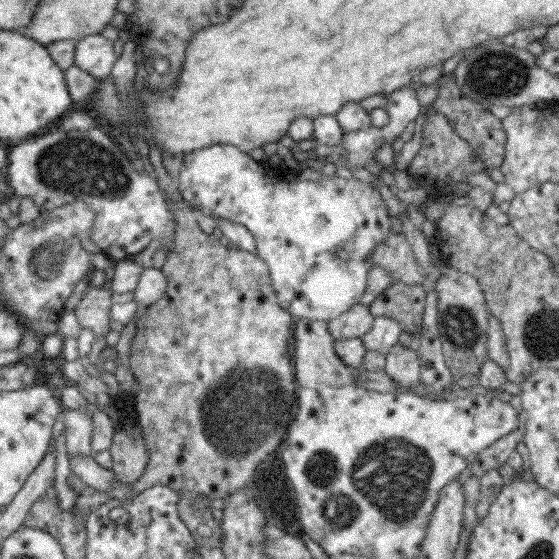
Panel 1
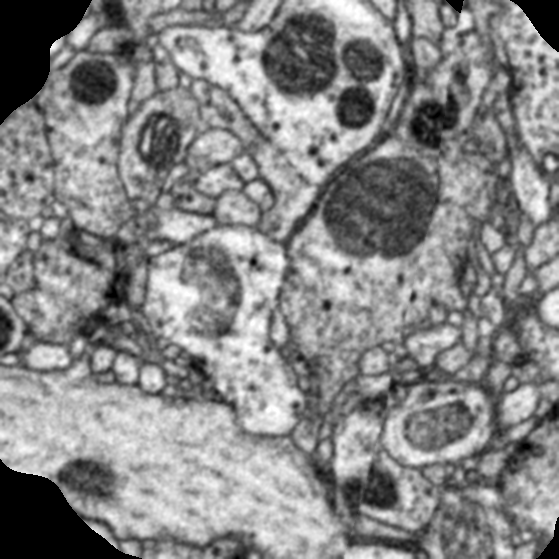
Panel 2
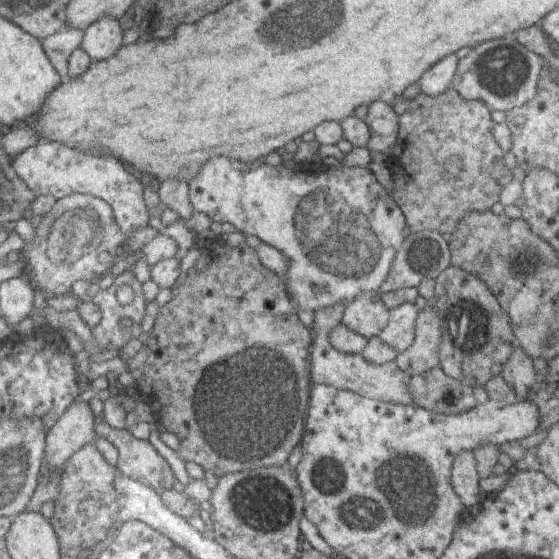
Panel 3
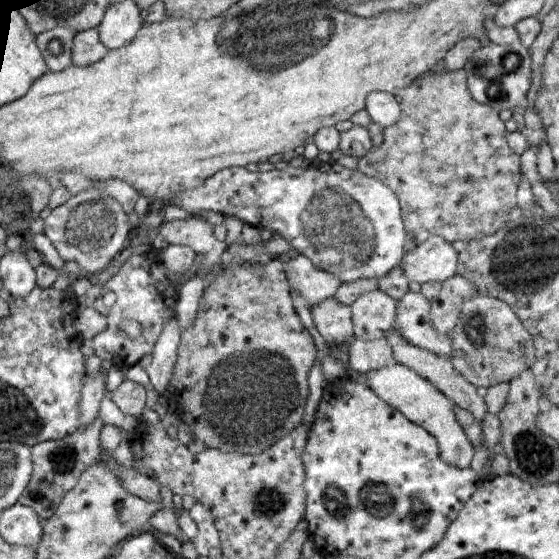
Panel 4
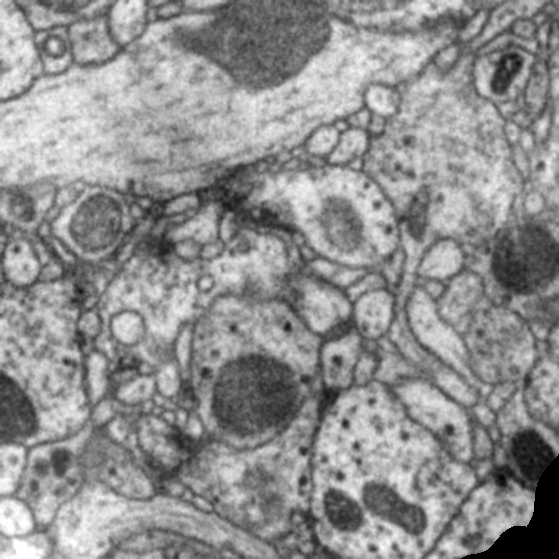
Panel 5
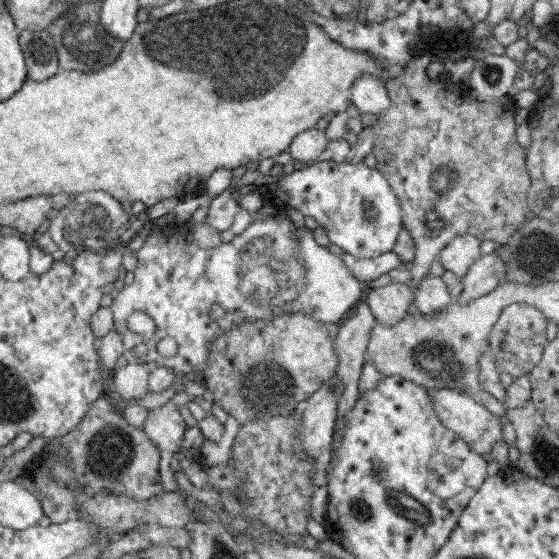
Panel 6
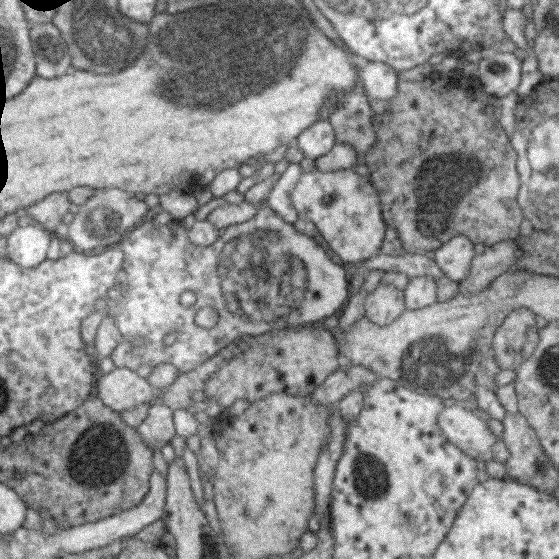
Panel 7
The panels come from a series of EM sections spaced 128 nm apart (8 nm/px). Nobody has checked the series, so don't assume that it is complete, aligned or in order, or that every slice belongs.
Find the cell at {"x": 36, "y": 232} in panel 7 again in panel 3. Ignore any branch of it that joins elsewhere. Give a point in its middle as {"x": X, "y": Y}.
{"x": 16, "y": 296}

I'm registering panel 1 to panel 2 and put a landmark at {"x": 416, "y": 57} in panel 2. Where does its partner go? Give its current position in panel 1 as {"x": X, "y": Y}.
{"x": 308, "y": 548}

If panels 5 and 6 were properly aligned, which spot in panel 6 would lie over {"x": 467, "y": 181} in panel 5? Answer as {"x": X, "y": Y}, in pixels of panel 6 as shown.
{"x": 478, "y": 176}

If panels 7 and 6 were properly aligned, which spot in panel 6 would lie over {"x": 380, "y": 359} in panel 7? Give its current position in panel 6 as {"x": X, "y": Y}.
{"x": 391, "y": 354}

